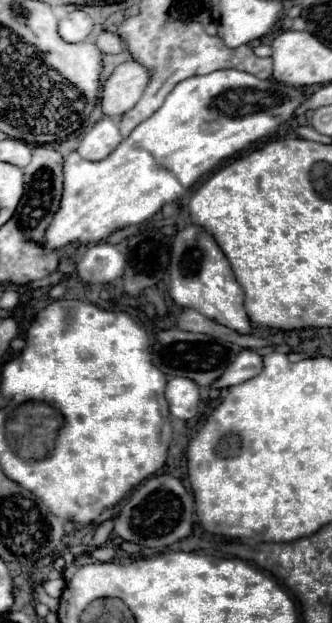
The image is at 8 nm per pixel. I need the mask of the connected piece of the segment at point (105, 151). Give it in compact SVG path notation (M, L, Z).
M102 118L96 122L82 138L78 146L78 154L90 162L104 160L118 144L122 142L122 136L118 132L118 124L112 118Z

